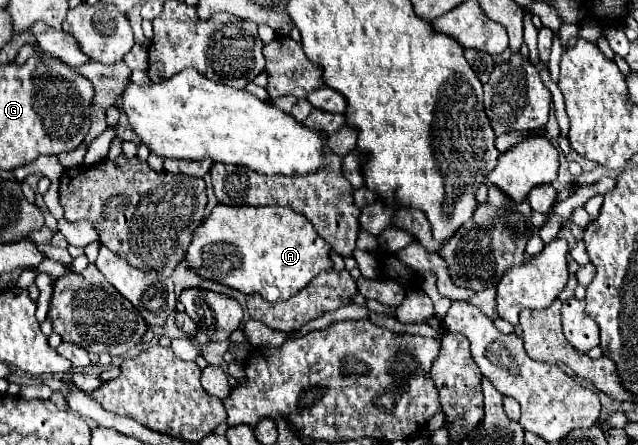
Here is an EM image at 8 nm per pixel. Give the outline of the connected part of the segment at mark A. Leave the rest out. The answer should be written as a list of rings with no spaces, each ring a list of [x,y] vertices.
[[[218,204],[210,216],[194,230],[192,242],[184,254],[184,262],[190,270],[194,270],[200,278],[230,286],[244,294],[260,294],[268,302],[286,300],[298,294],[318,272],[332,270],[330,260],[330,246],[318,238],[312,224],[296,214],[294,210],[286,210],[280,206],[264,206],[264,208],[250,208],[250,206],[222,206]]]

